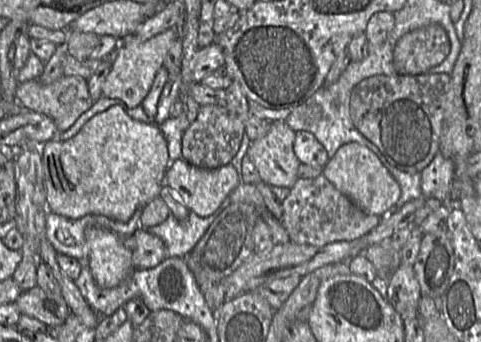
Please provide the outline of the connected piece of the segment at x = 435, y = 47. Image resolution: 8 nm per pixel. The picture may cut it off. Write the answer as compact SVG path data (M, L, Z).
M429 24L404 34L393 50L393 65L398 75L422 75L441 64L450 53L445 29Z

